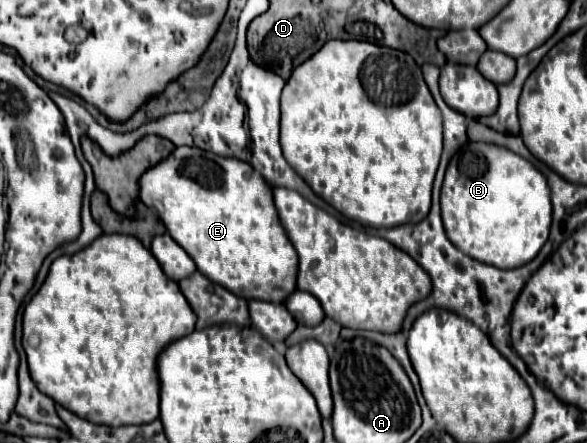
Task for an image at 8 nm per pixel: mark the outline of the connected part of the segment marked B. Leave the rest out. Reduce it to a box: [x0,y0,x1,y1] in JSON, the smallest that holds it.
[442,142,552,268]

